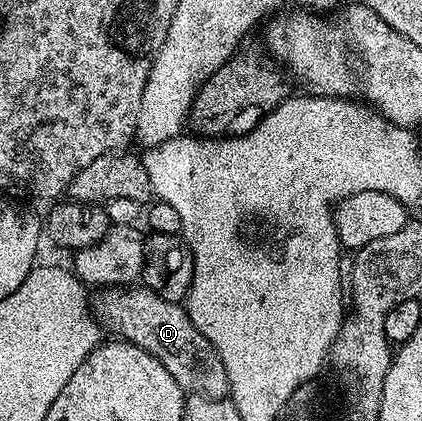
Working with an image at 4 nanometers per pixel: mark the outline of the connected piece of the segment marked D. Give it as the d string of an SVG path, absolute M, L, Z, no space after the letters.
M144 286L107 288L96 293L91 307L102 329L113 331L114 337L147 350L147 354L163 362L163 370L175 378L181 391L190 396L226 399L231 389L227 370L211 342L191 322L181 304L167 302Z

